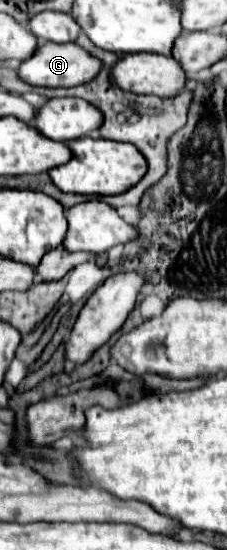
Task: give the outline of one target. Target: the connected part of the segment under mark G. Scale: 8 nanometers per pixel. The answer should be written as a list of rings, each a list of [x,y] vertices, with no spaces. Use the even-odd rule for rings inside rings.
[[[43,42],[37,46],[31,58],[23,60],[21,66],[17,68],[17,74],[23,82],[31,86],[47,86],[47,88],[59,88],[59,86],[77,86],[83,82],[89,82],[101,68],[101,62],[87,54],[81,46],[77,44],[53,44],[53,42]]]

